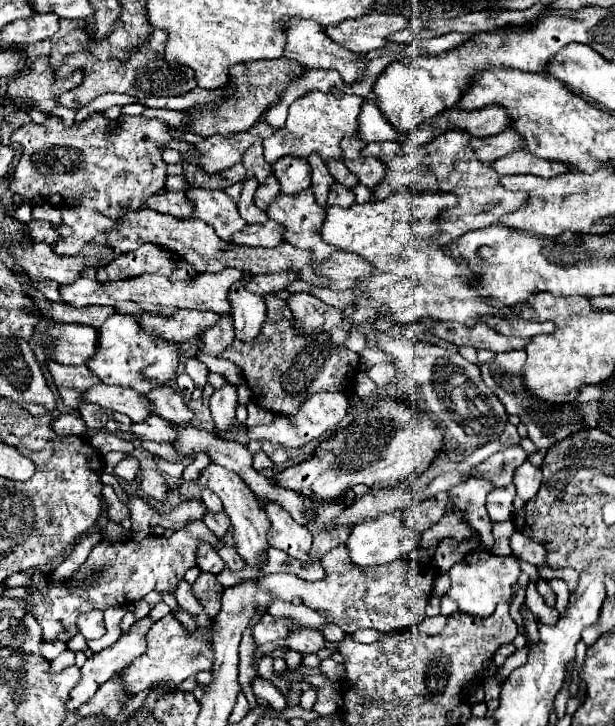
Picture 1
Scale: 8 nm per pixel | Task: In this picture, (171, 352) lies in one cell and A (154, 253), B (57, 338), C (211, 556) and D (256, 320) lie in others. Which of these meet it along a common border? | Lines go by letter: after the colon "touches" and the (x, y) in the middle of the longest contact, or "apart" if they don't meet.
A: apart
B: touches (97, 347)
C: apart
D: apart

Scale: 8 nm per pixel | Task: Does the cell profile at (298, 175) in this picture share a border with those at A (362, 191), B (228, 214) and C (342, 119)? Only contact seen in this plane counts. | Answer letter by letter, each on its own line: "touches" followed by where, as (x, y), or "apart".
A: apart
B: apart
C: touches (291, 156)

